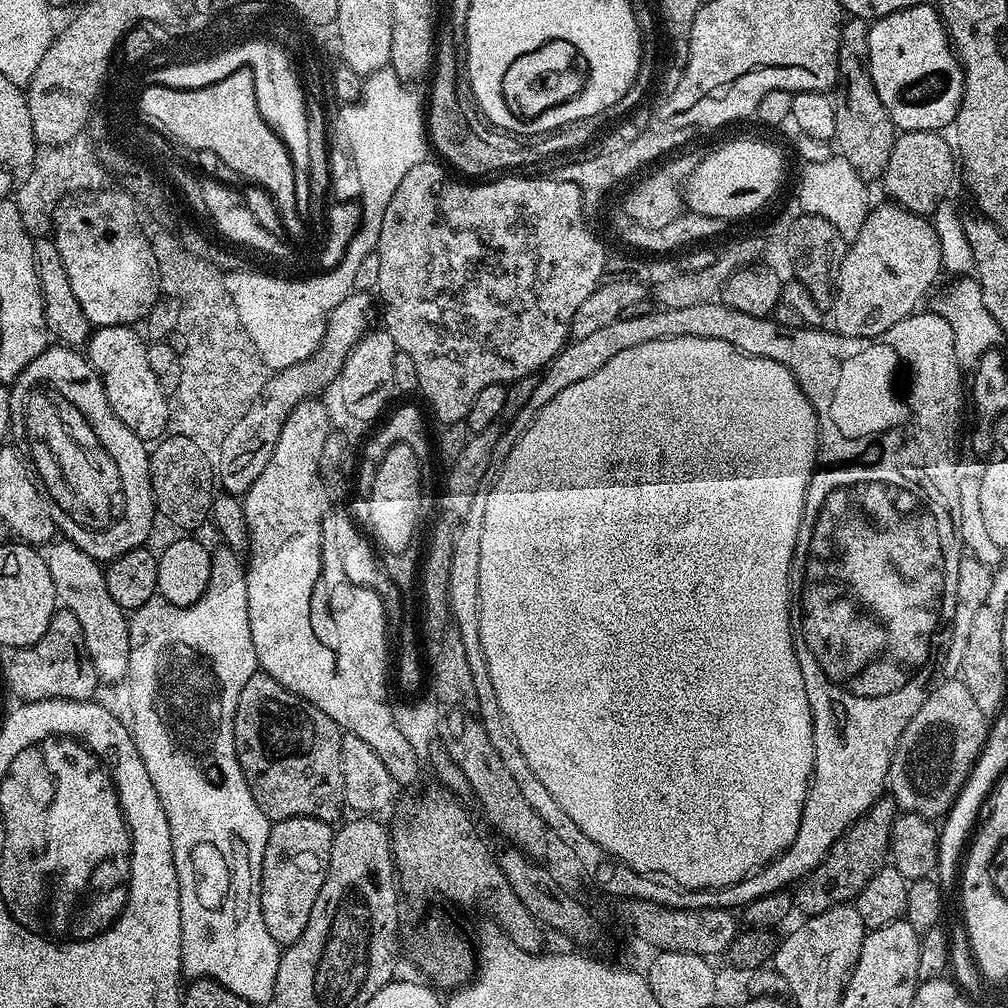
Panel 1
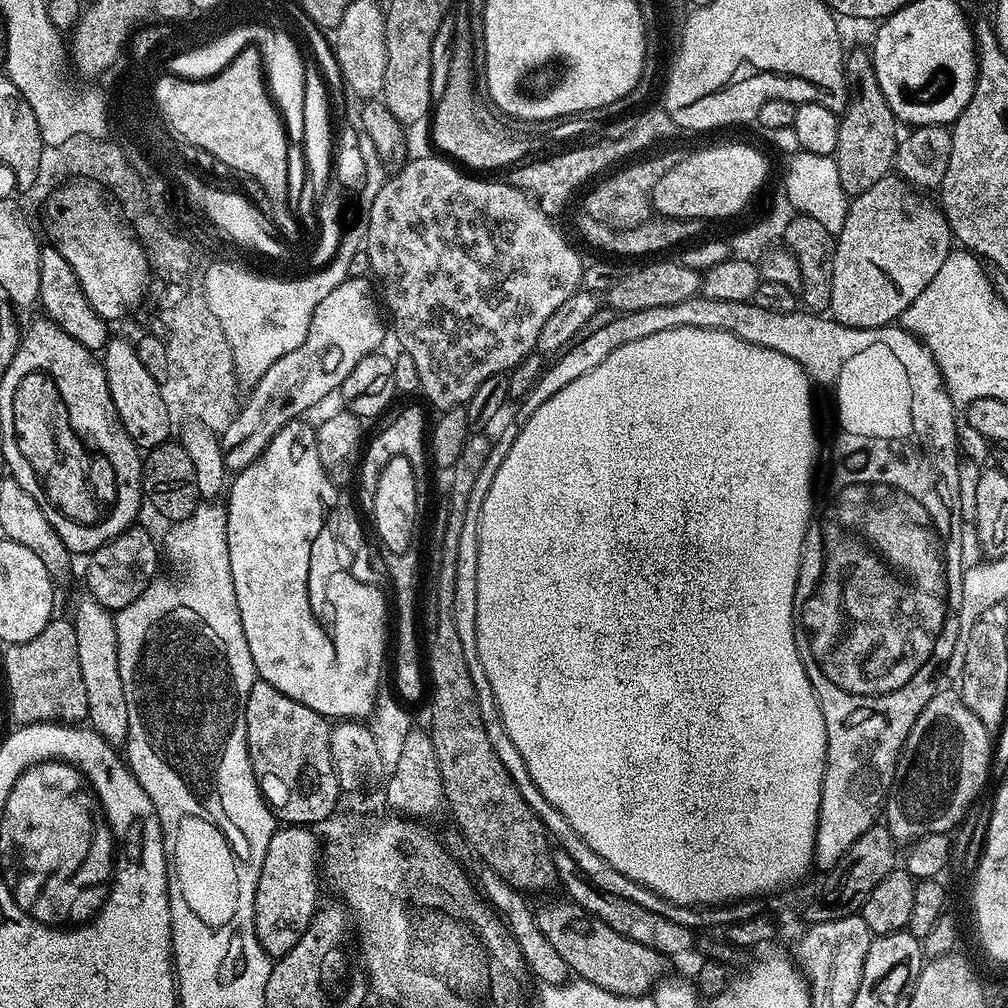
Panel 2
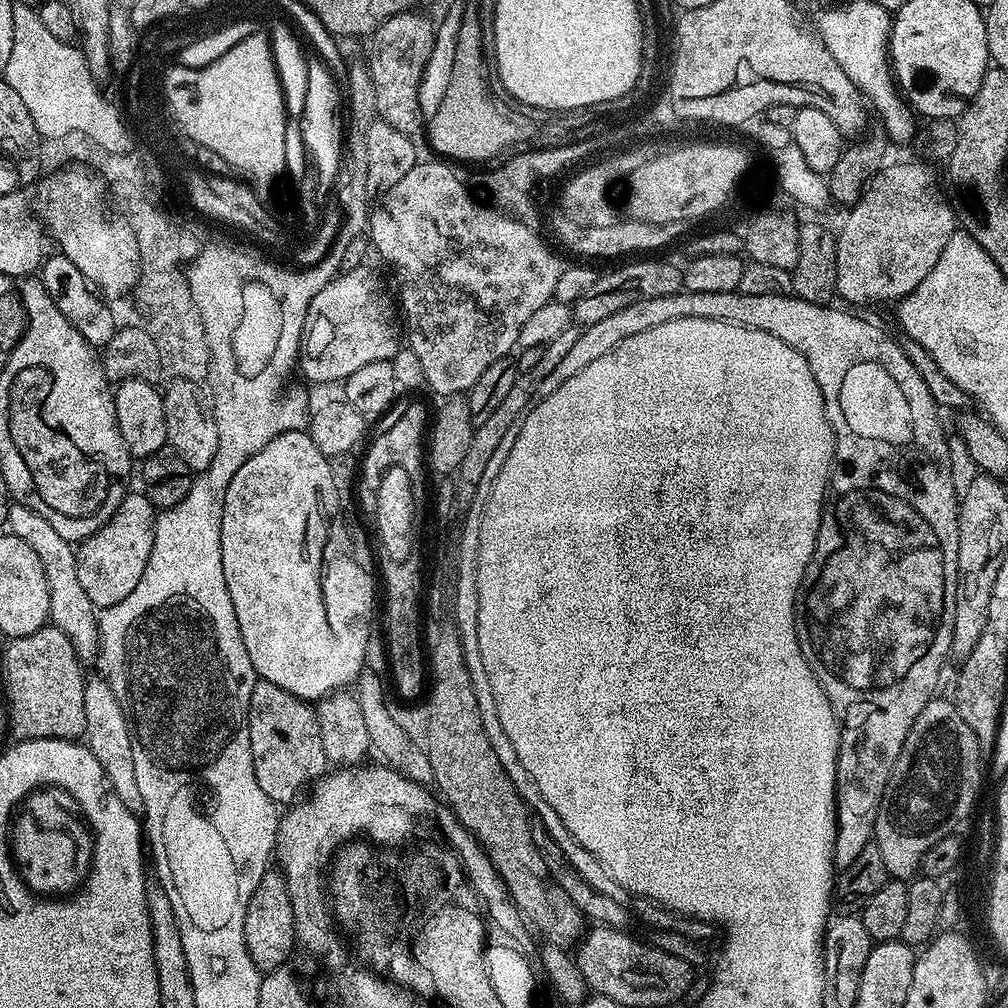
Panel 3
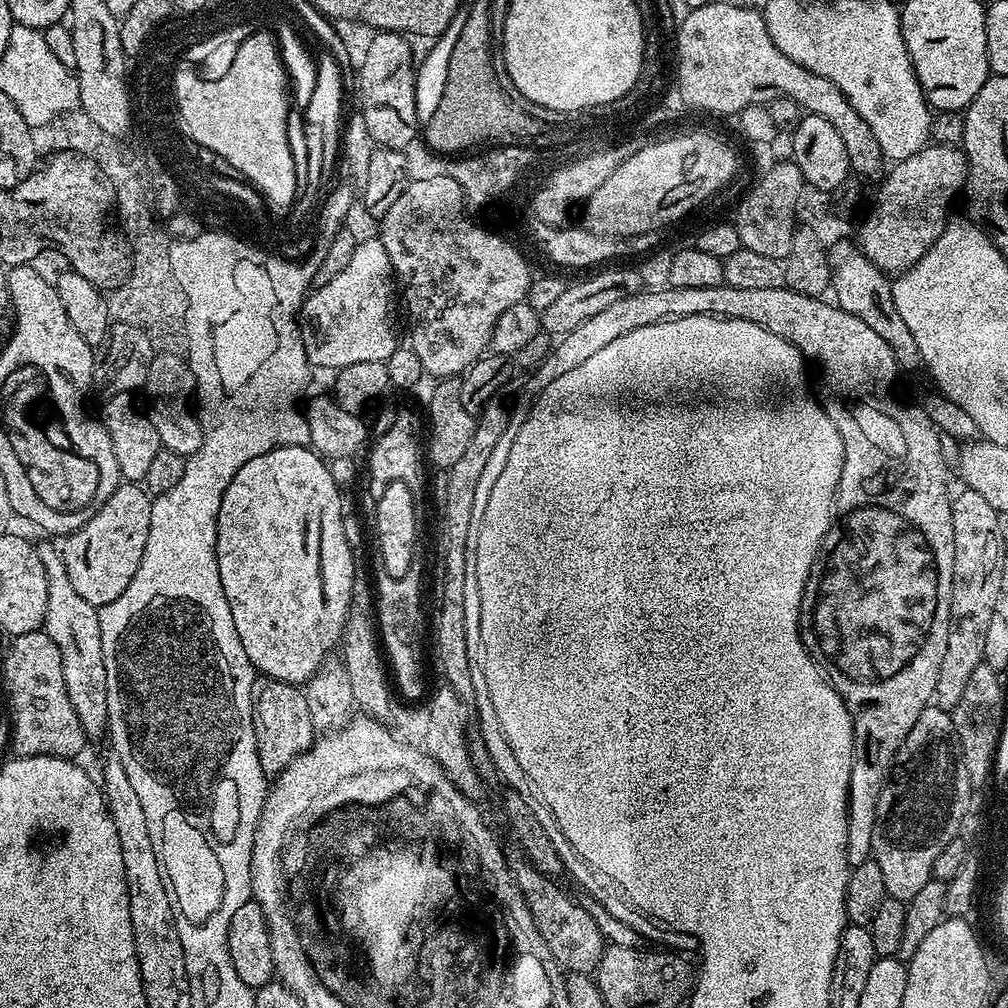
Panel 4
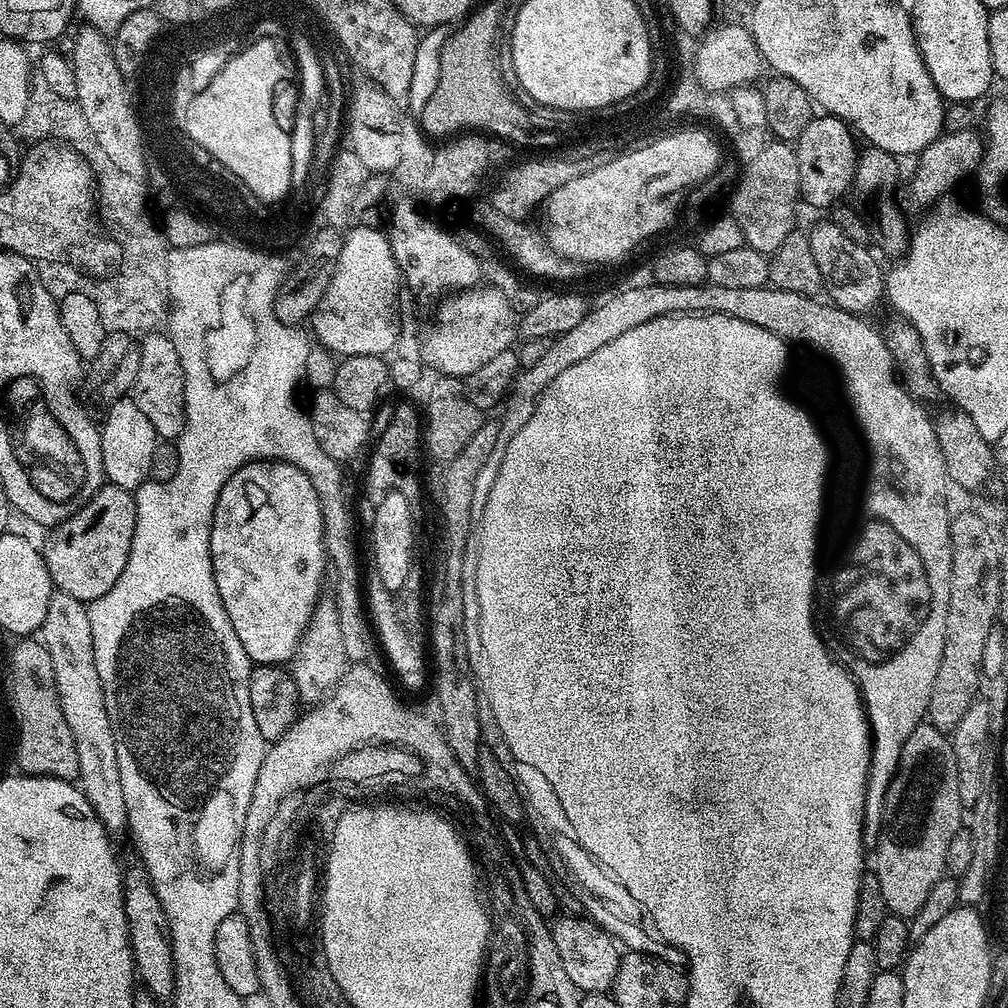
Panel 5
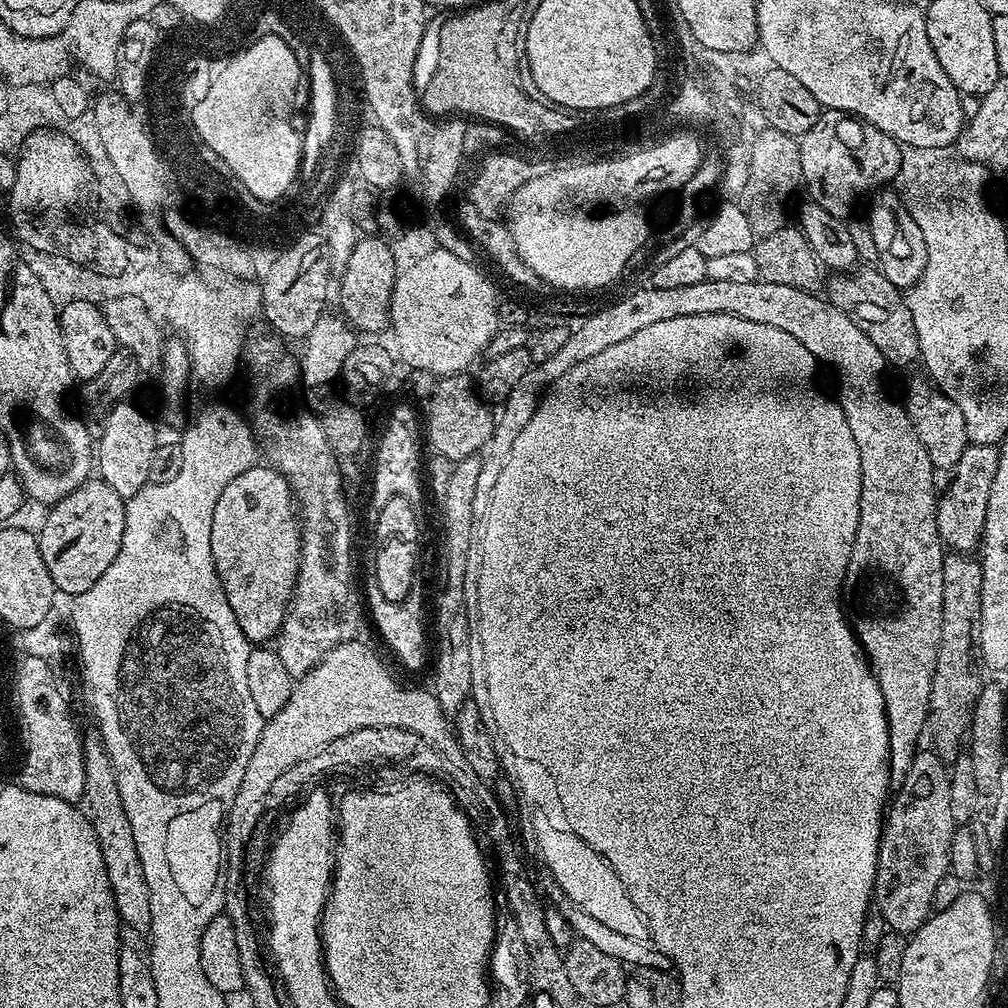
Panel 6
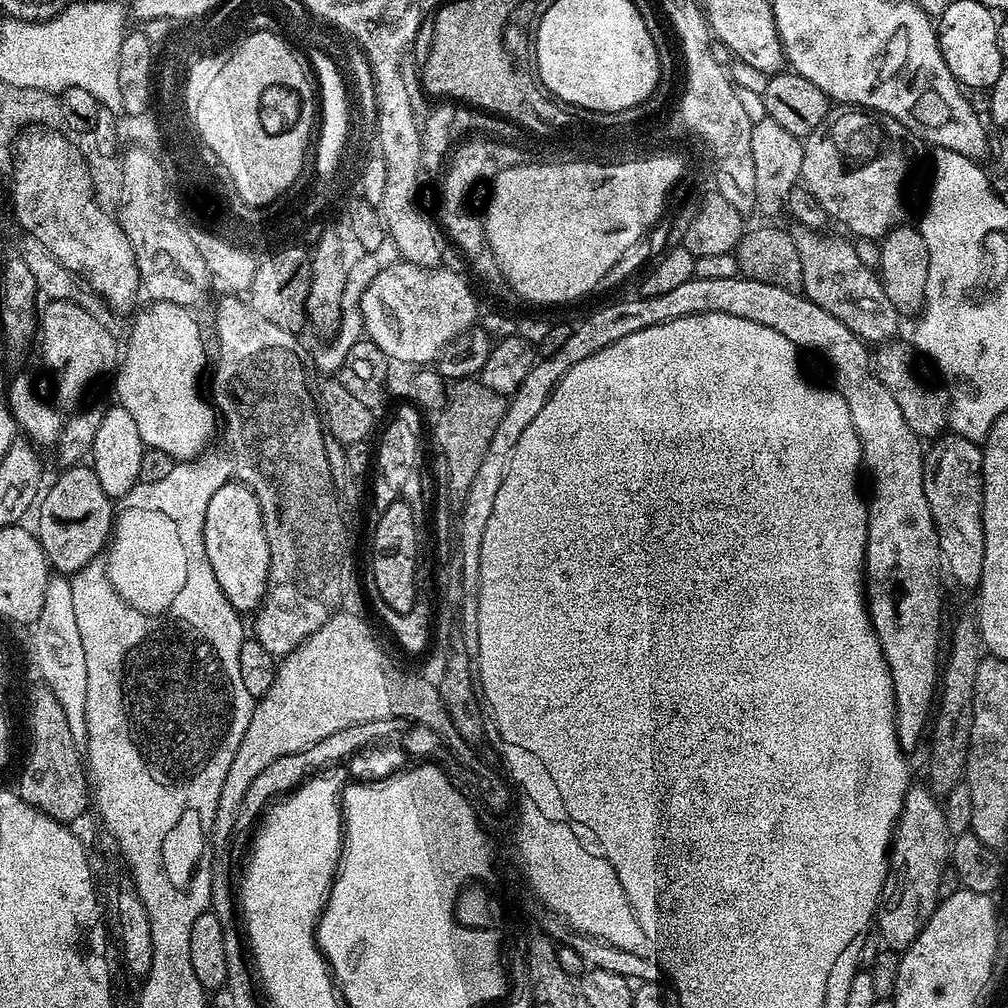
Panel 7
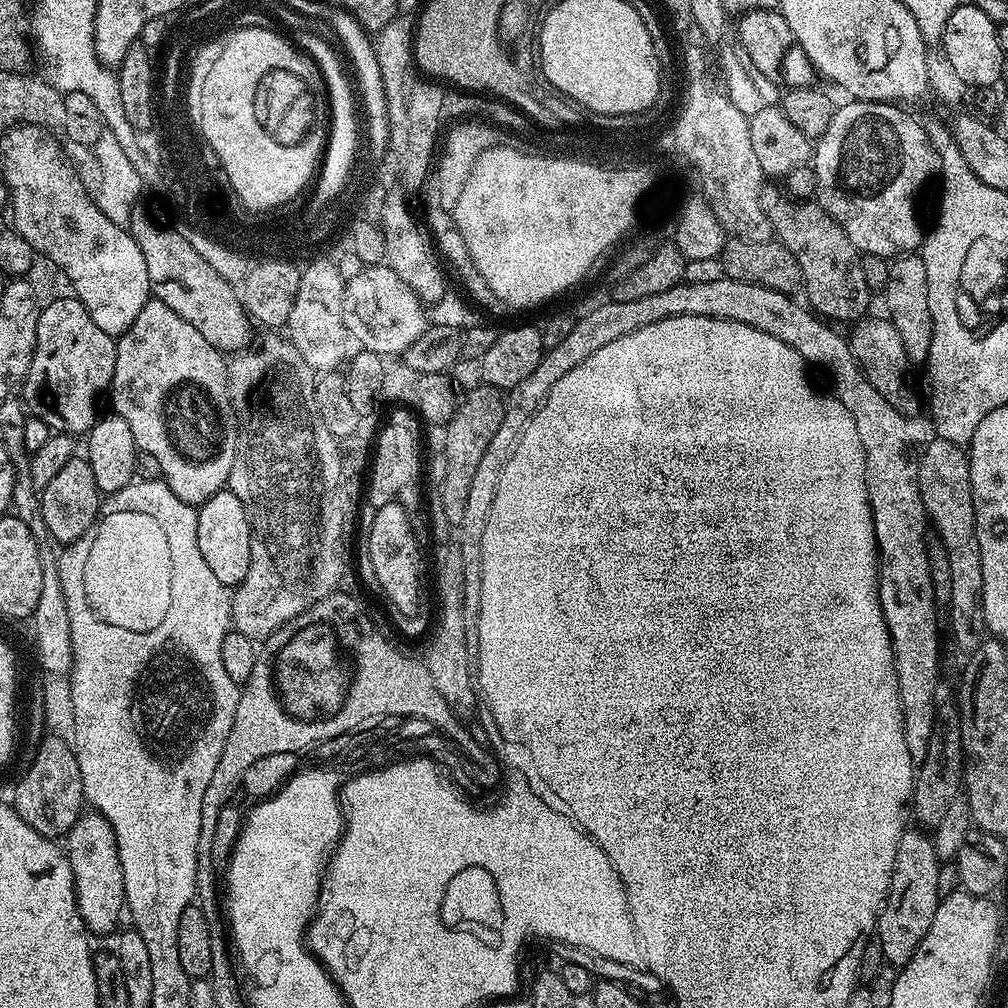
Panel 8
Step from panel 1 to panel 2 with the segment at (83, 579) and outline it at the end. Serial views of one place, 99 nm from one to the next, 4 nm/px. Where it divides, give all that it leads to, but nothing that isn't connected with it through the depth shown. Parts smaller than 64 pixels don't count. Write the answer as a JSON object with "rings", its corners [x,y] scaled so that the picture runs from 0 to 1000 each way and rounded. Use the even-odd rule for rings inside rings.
{"rings":[[[82,593],[75,599],[75,611],[71,620],[77,637],[77,661],[81,661],[81,677],[85,677],[87,697],[86,717],[107,733],[112,740],[119,740],[127,733],[127,705],[125,685],[121,685],[121,669],[117,669],[117,629],[110,606],[90,593]]]}

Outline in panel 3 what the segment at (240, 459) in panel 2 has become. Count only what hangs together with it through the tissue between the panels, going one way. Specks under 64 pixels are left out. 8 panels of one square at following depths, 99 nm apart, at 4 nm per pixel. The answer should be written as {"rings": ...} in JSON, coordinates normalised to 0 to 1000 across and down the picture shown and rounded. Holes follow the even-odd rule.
{"rings":[[[357,263],[349,269],[340,269],[328,278],[309,297],[302,316],[301,331],[299,333],[299,350],[296,354],[296,367],[308,379],[325,381],[338,380],[347,371],[357,367],[366,359],[388,357],[396,344],[395,312],[392,299],[383,292],[381,284],[374,272]]]}

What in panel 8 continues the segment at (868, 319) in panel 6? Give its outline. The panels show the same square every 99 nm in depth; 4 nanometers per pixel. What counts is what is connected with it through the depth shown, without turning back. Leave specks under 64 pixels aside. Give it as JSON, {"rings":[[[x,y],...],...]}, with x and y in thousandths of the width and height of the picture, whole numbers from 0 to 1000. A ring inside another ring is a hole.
{"rings":[[[759,185],[754,190],[754,199],[769,237],[782,246],[784,252],[792,256],[792,264],[796,264],[797,289],[802,290],[801,301],[806,309],[826,318],[854,316],[860,311],[857,309],[865,298],[865,290],[861,287],[861,274],[853,263],[854,251],[845,243],[835,224],[831,224],[829,217],[813,201],[795,200],[774,185]]]}

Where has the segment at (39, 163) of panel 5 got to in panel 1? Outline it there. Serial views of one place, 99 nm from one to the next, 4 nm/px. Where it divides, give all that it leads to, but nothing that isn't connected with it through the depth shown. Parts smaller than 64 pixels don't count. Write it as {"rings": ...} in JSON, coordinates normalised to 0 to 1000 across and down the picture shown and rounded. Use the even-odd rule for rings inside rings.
{"rings":[[[85,189],[77,199],[66,199],[62,204],[58,236],[55,238],[58,252],[65,264],[65,272],[69,272],[73,296],[77,296],[77,304],[81,304],[92,323],[138,322],[142,313],[150,314],[153,310],[151,294],[155,294],[155,258],[151,258],[151,250],[147,250],[147,241],[141,240],[139,225],[135,218],[131,218],[131,204],[123,198],[122,192],[108,189],[92,191],[95,190]]]}

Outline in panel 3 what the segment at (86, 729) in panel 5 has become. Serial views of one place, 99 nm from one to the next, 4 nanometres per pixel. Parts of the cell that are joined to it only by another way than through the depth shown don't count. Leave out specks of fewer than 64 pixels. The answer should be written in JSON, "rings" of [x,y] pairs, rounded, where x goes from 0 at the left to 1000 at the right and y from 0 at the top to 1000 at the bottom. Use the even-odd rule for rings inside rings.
{"rings":[[[15,498],[9,499],[7,523],[10,522],[11,531],[22,534],[34,550],[38,550],[38,558],[42,558],[42,569],[46,569],[46,581],[50,589],[50,601],[48,610],[51,618],[69,637],[75,646],[75,652],[80,657],[96,654],[99,651],[99,616],[97,614],[97,604],[89,597],[89,592],[85,585],[81,585],[81,580],[77,573],[77,558],[75,557],[75,544],[72,537],[62,534],[42,510],[34,510],[24,500]]]}

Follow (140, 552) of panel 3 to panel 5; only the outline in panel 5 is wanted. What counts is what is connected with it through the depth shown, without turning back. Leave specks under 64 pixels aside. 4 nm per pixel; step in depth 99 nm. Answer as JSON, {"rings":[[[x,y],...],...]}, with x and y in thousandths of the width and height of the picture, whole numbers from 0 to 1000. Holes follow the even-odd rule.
{"rings":[[[104,479],[72,512],[47,529],[48,537],[42,540],[42,547],[53,584],[84,597],[101,593],[101,589],[117,577],[121,565],[125,565],[134,525],[134,491]]]}

